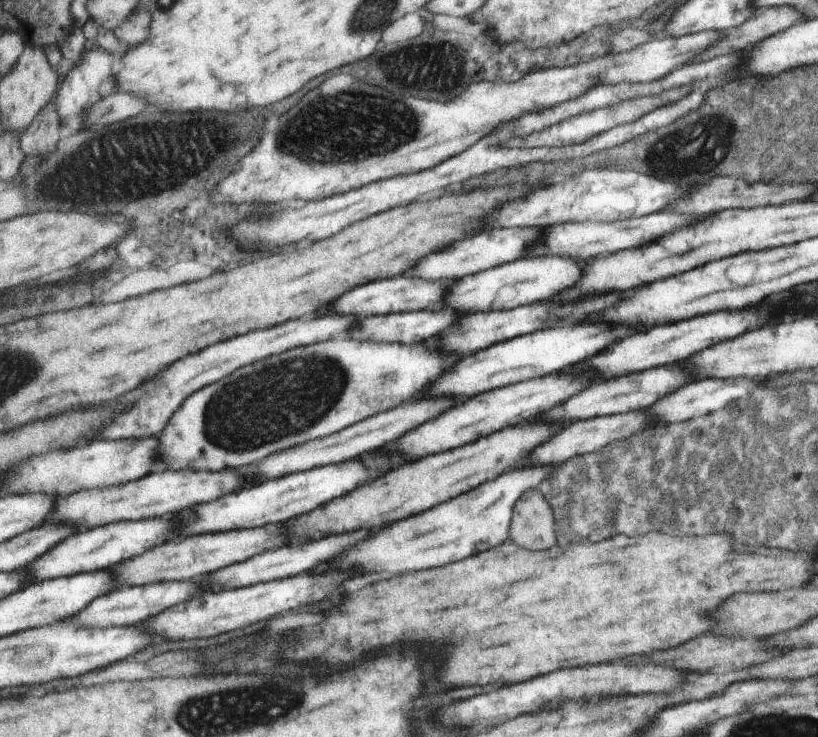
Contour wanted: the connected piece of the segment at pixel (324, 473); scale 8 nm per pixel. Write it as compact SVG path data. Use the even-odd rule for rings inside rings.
M375 452L375 454L366 454L359 459L345 461L337 465L317 467L280 479L261 481L253 484L251 488L245 487L240 491L227 493L217 500L204 505L192 506L189 510L181 512L177 516L177 520L179 520L177 534L181 538L187 538L187 536L195 536L195 534L206 535L239 529L267 528L269 525L285 523L289 519L318 509L322 504L330 503L335 498L342 497L358 486L366 486L369 481L378 479L381 474L385 474L387 468L391 468L393 464L401 464L401 462L405 462L405 460L399 454L383 458L378 452ZM185 518L187 518L187 526L185 526Z

